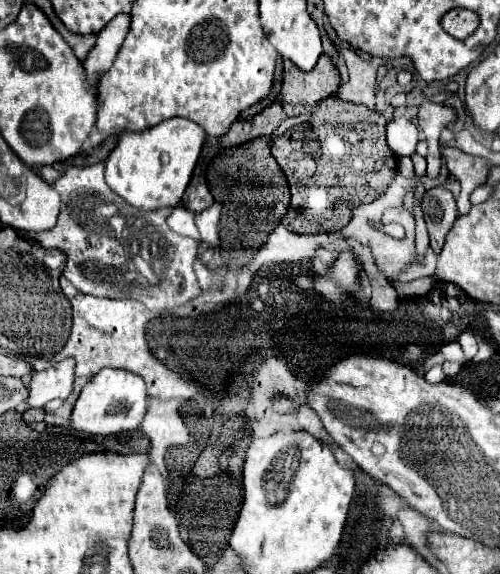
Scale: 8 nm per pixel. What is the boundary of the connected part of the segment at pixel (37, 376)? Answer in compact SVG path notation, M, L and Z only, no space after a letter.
M63 359L45 371L33 371L29 383L29 407L43 407L51 399L67 399L73 389L75 361Z

